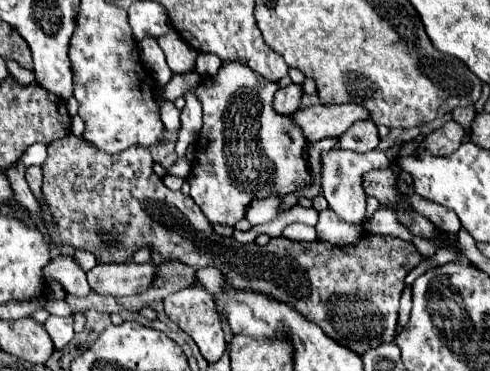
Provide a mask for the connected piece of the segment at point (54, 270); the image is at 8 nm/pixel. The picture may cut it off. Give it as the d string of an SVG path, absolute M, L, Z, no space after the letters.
M53 257L49 265L43 267L43 279L57 281L71 297L87 297L91 293L85 271L69 257Z

